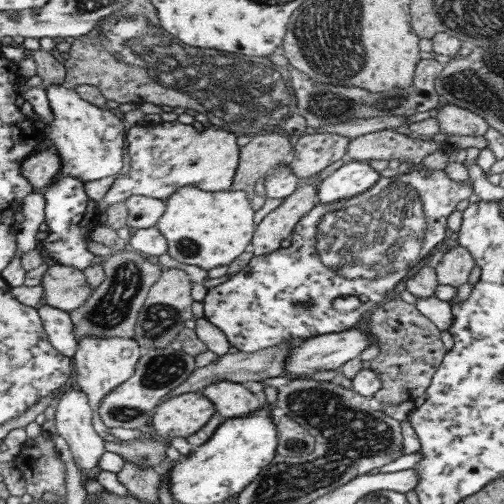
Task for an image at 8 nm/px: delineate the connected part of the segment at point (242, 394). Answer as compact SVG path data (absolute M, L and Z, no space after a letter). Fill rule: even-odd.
M215 382L201 390L201 394L213 403L215 412L226 419L253 414L263 403L260 397L249 392L247 385L241 383Z

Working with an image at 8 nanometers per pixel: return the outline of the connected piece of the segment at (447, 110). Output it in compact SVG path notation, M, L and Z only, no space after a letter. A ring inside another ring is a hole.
M444 105L435 117L439 132L461 136L483 136L488 129L487 121L473 112Z

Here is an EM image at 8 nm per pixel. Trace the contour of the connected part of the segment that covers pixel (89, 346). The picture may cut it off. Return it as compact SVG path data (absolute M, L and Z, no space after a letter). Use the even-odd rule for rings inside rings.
M83 338L77 341L76 352L72 357L72 376L93 410L97 409L105 395L133 375L134 366L140 358L139 350L139 346L129 338Z

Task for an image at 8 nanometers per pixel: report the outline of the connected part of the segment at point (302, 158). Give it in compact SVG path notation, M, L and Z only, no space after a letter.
M323 132L305 133L293 141L293 160L288 164L289 170L303 180L317 174L326 166L334 167L345 160L349 138Z

